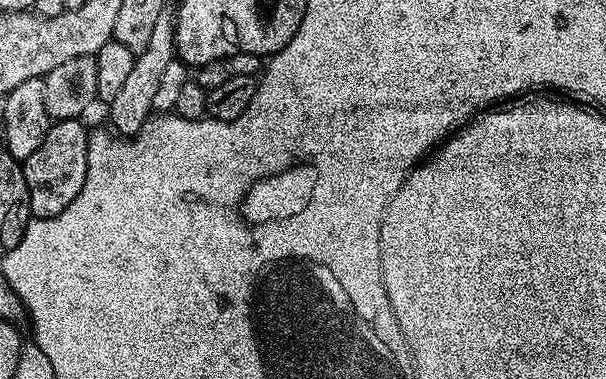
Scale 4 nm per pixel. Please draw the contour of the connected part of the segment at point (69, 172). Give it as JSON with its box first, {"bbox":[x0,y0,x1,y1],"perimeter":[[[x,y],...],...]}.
{"bbox":[22,120,88,217],"perimeter":[[[81,120],[54,121],[44,135],[44,143],[28,155],[22,174],[28,187],[30,217],[55,217],[76,199],[88,171],[88,129]]]}

